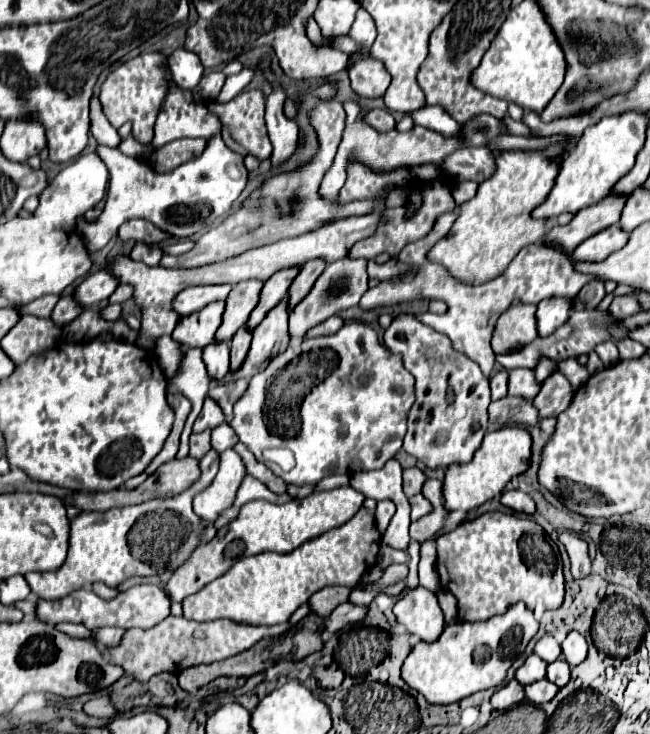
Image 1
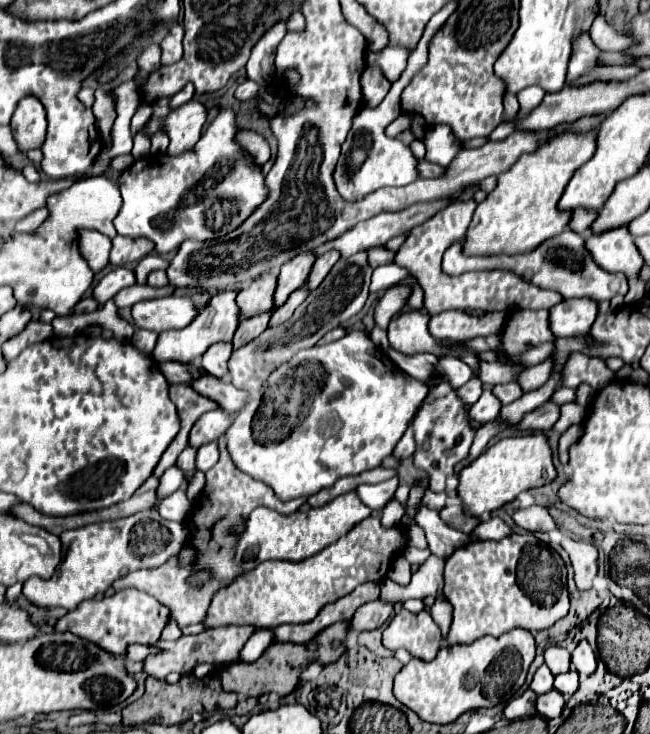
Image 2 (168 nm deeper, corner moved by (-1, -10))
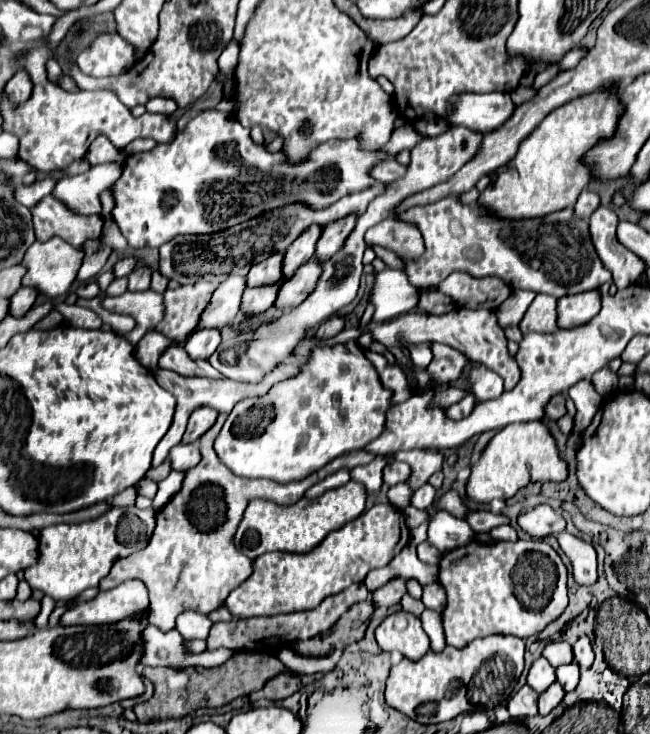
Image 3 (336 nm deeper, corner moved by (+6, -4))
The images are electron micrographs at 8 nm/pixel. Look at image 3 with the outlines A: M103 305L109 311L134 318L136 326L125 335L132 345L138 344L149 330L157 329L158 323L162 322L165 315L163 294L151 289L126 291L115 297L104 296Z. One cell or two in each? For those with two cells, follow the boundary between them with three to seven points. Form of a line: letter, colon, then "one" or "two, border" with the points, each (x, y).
A: one

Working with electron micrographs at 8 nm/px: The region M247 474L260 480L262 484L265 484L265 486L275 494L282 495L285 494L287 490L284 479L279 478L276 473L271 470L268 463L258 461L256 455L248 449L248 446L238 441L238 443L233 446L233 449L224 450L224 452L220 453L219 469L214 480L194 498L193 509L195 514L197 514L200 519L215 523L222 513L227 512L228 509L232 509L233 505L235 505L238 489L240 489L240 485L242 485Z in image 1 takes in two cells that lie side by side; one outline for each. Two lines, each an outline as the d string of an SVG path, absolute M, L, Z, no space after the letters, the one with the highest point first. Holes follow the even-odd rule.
M238 441L238 443L233 446L233 449L240 454L241 458L243 458L244 464L246 464L247 467L248 475L250 474L252 477L260 480L262 484L265 484L265 486L275 494L285 494L287 490L286 482L271 470L268 463L258 461L256 455L242 442Z
M234 449L220 453L219 469L212 483L193 501L193 509L200 519L215 523L218 517L232 509L240 485L247 476L243 458Z

